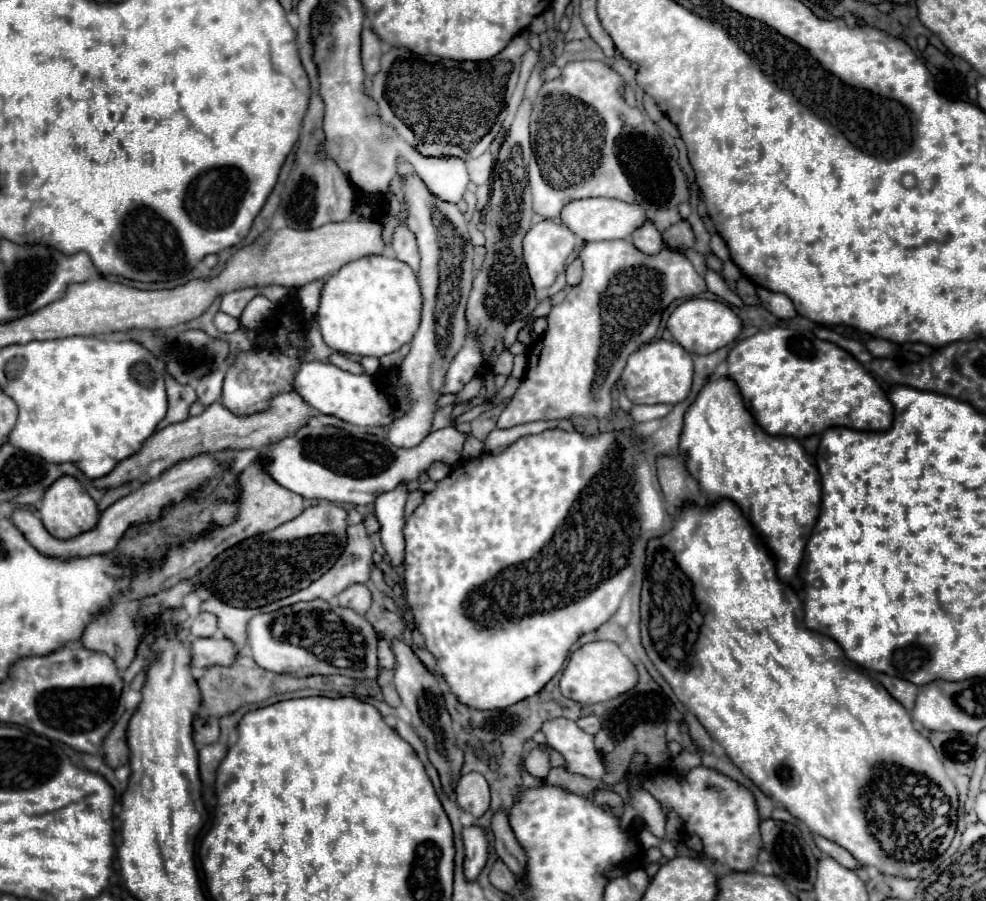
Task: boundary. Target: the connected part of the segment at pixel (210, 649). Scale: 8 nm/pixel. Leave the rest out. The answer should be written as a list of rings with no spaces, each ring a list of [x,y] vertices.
[[[226,637],[194,639],[190,645],[192,645],[192,665],[194,667],[210,667],[210,665],[230,667],[238,659],[238,651],[234,643]]]

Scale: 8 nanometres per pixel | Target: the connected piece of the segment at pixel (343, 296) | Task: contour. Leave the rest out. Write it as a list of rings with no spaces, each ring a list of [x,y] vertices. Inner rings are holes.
[[[368,255],[330,275],[320,291],[316,325],[324,343],[346,355],[382,357],[410,343],[420,323],[422,295],[412,269],[386,255]]]

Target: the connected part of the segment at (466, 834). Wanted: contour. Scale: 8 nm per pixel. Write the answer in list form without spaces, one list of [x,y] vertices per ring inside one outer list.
[[[470,825],[470,827],[462,829],[462,839],[464,839],[464,847],[466,847],[466,859],[464,859],[466,879],[476,879],[476,875],[488,861],[486,831],[478,825]]]

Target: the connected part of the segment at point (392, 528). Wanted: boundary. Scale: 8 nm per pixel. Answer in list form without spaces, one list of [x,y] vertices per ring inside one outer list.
[[[400,483],[396,489],[382,493],[376,499],[376,519],[380,523],[380,541],[390,557],[390,567],[396,569],[404,563],[404,525],[406,513],[404,505],[408,499],[408,485]]]

